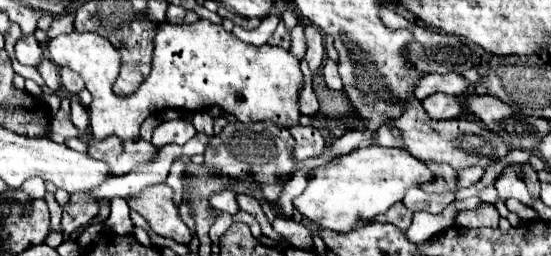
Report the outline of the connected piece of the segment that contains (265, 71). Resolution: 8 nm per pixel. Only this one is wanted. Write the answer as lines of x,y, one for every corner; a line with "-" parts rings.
210,20
182,26
162,22
158,24
154,46
150,76
134,94
118,96
112,92
112,86
120,72
120,53
106,38
92,32
70,32
48,42
48,58
56,66
68,66
84,78
92,94
90,126
96,138
114,134
124,140
136,140
140,124
164,108
196,112
214,104
238,116
240,122
272,120
284,128
298,124
302,70
298,58
288,50
270,44
246,44
232,32
226,32
222,24
212,24

